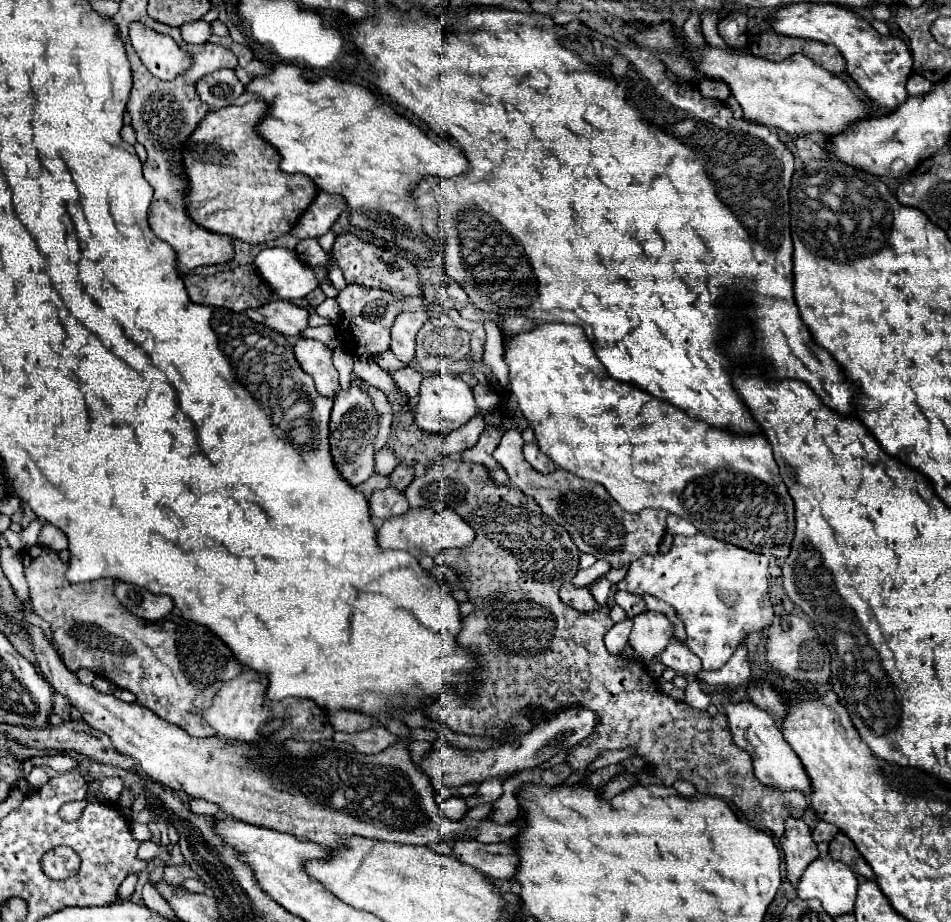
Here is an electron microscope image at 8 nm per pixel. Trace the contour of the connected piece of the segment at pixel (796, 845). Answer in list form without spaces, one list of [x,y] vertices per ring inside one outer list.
[[[788,818],[786,832],[780,838],[780,848],[786,856],[786,874],[792,884],[796,884],[806,870],[806,866],[820,856],[812,832],[802,818]]]

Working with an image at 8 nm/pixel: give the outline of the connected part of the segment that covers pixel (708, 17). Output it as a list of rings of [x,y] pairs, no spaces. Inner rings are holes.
[[[704,12],[702,16],[702,32],[704,32],[704,38],[710,46],[714,48],[722,48],[722,50],[730,50],[724,40],[718,36],[718,30],[716,30],[716,24],[718,24],[718,14],[714,12]]]

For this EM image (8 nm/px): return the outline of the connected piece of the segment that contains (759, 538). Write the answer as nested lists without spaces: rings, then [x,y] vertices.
[[[540,324],[504,342],[510,392],[522,416],[534,426],[538,448],[558,466],[584,480],[602,484],[626,510],[662,508],[692,522],[704,536],[740,546],[748,552],[784,560],[794,538],[794,502],[778,474],[772,448],[762,434],[732,436],[726,430],[690,418],[680,408],[648,392],[610,378],[576,324]]]

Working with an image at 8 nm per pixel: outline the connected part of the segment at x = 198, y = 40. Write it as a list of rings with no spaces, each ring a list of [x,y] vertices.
[[[198,20],[198,22],[192,22],[192,24],[184,24],[182,28],[182,38],[188,42],[188,44],[204,44],[208,42],[210,38],[210,24],[204,22],[204,20]]]

